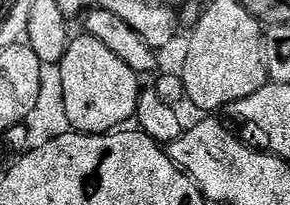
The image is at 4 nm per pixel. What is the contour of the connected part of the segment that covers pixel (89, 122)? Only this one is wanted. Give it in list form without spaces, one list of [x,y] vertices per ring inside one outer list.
[[[75,35],[59,68],[64,86],[65,113],[73,131],[105,134],[121,129],[125,120],[135,119],[140,95],[139,73],[124,66],[108,46],[88,35]]]

